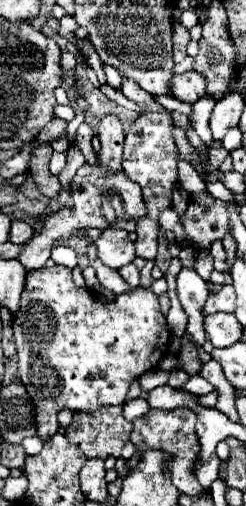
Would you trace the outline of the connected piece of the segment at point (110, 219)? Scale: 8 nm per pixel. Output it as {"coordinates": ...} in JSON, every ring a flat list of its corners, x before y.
{"coordinates":[[84,164,78,168,72,186,70,186,70,198,72,198,72,208,64,206,60,208,56,214,52,214,42,232,38,236,34,236,28,246,24,248,24,252,18,256,18,260,28,268,28,272,32,270,40,270,44,268,48,254,52,250,52,242,60,242,70,238,76,230,84,230,84,228,98,228,104,230,108,226,112,228,120,228,126,232,136,230,136,220,140,216,144,216,144,204,142,204,142,192,140,186,136,182,132,182,124,170,120,172,108,172,104,166,96,164]]}

